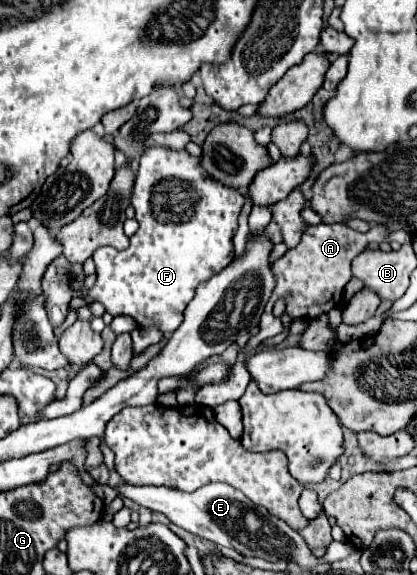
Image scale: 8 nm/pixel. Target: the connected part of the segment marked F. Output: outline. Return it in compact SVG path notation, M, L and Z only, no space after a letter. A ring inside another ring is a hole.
M150 147L142 155L142 167L138 167L130 203L136 209L140 227L130 237L128 249L116 251L112 247L102 247L94 251L92 259L96 263L96 283L88 291L88 297L102 303L110 315L130 315L140 327L154 325L168 335L180 327L182 311L192 301L196 287L212 279L234 259L232 237L238 229L238 215L242 211L244 197L240 191L222 187L222 183L214 183L214 179L206 179L200 159L190 157L184 149L170 151L164 147Z

